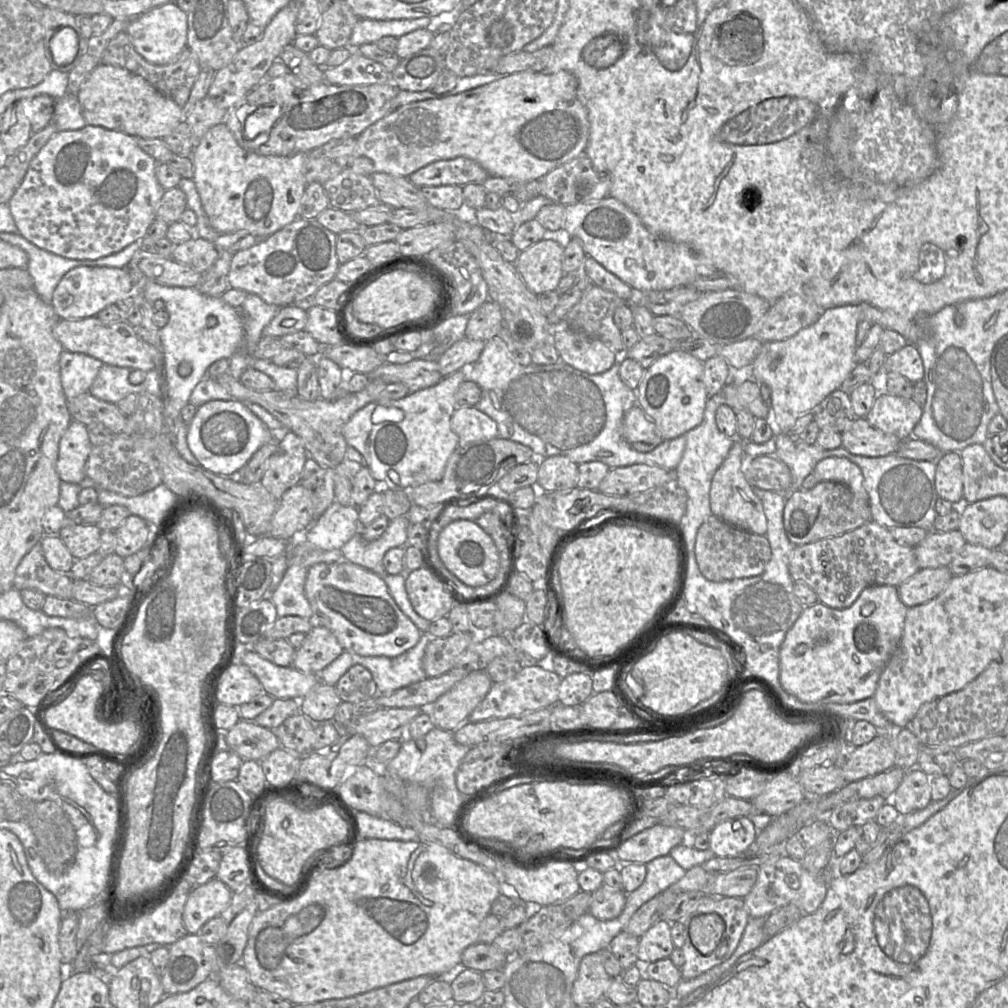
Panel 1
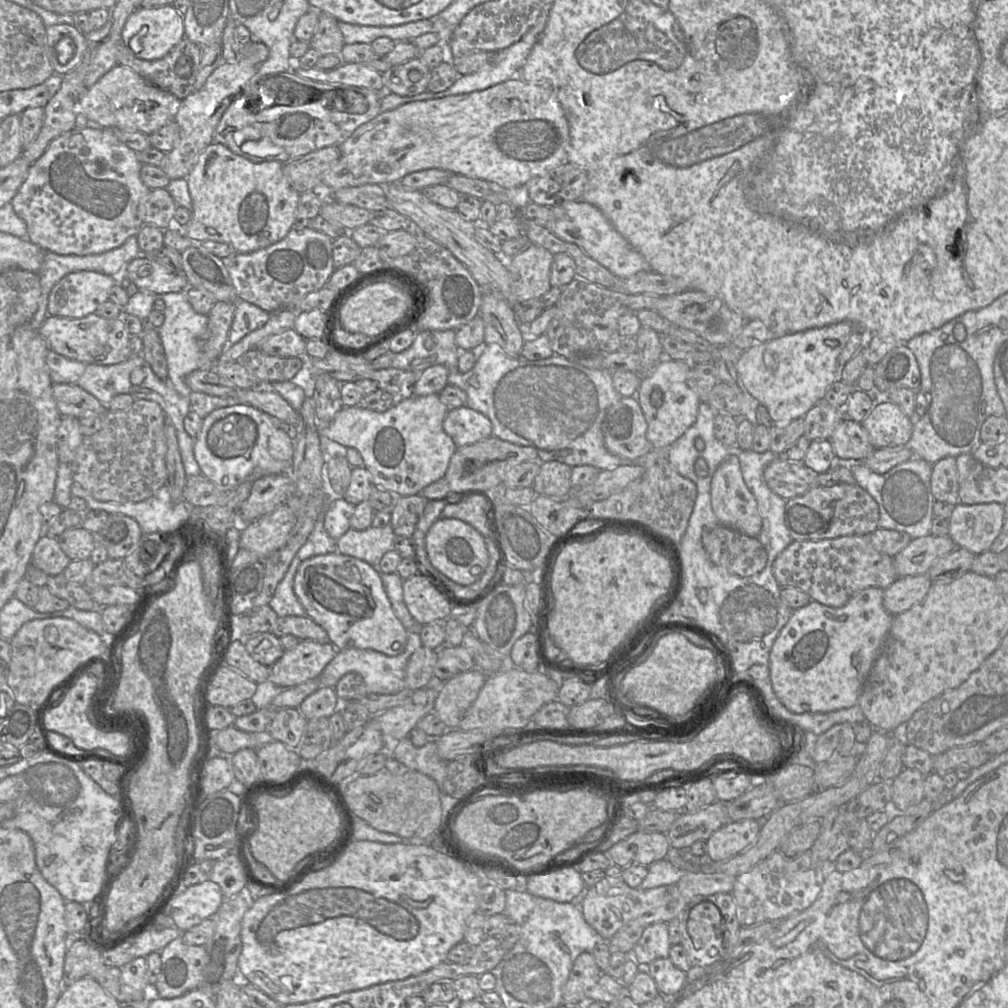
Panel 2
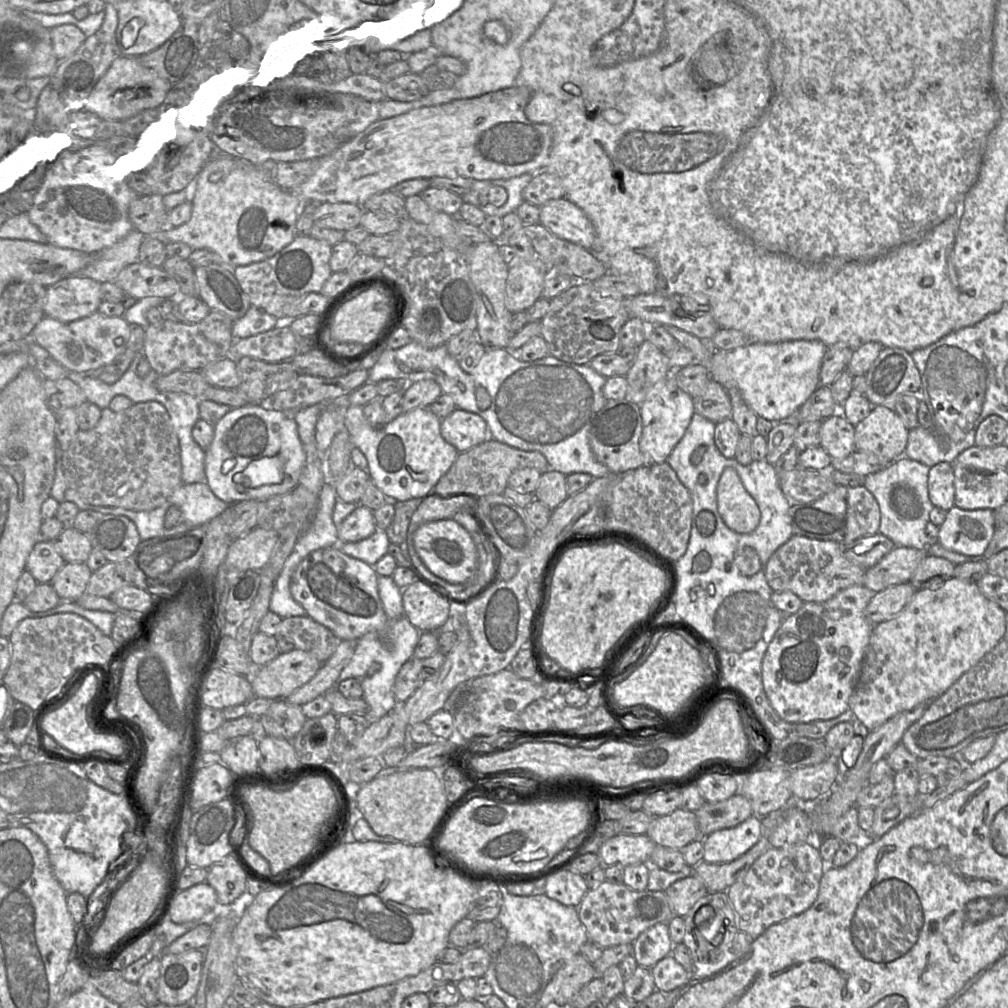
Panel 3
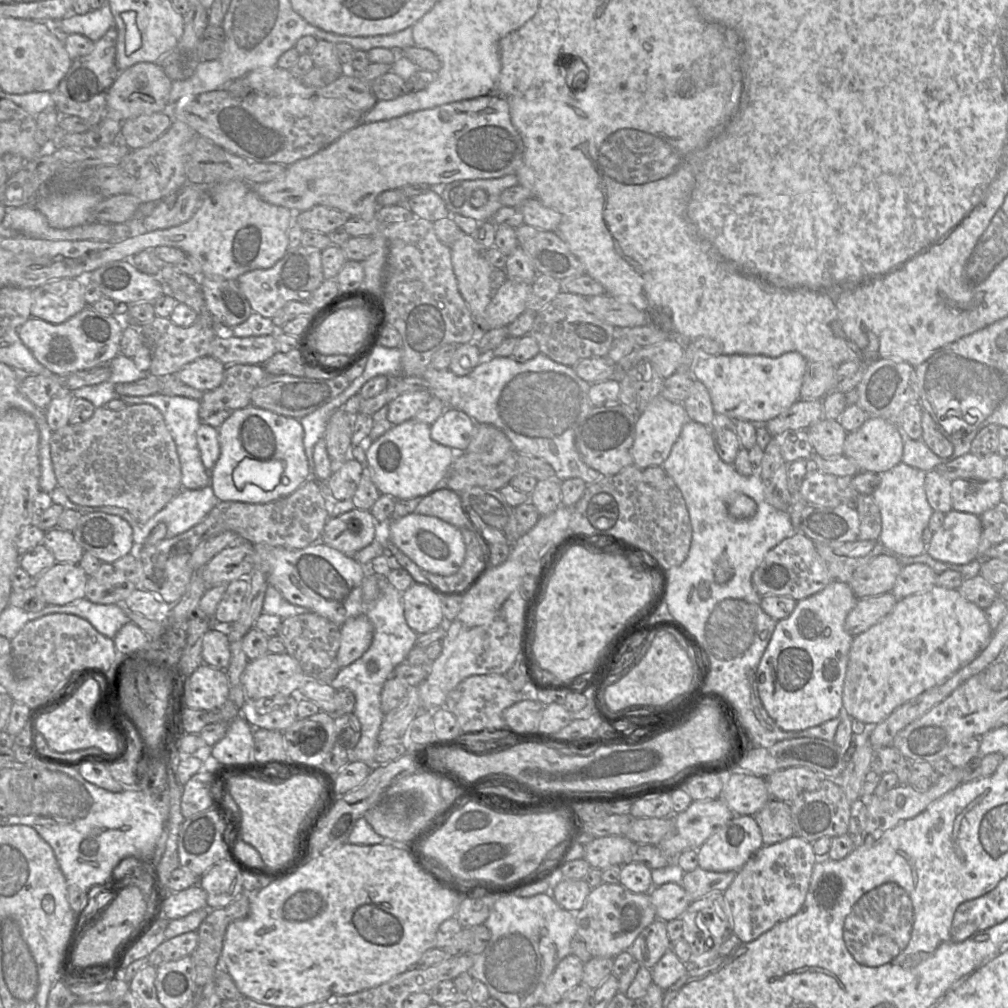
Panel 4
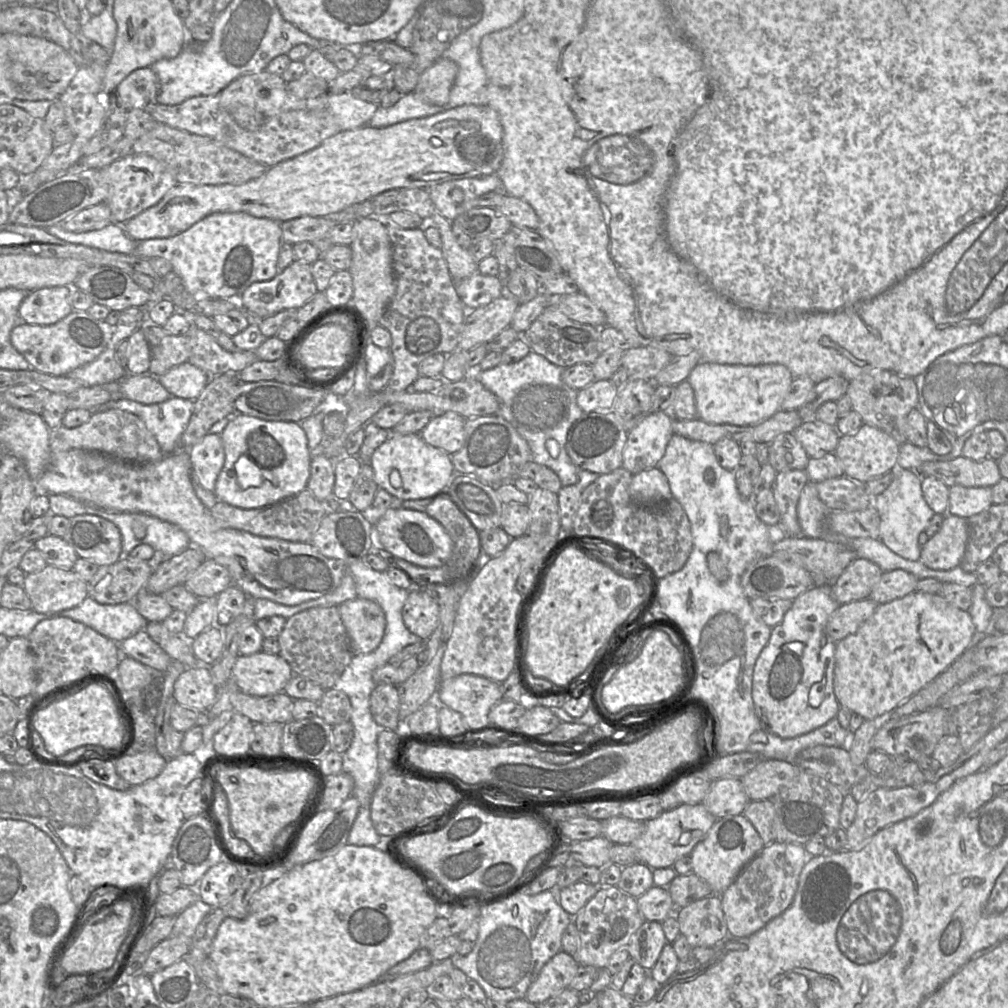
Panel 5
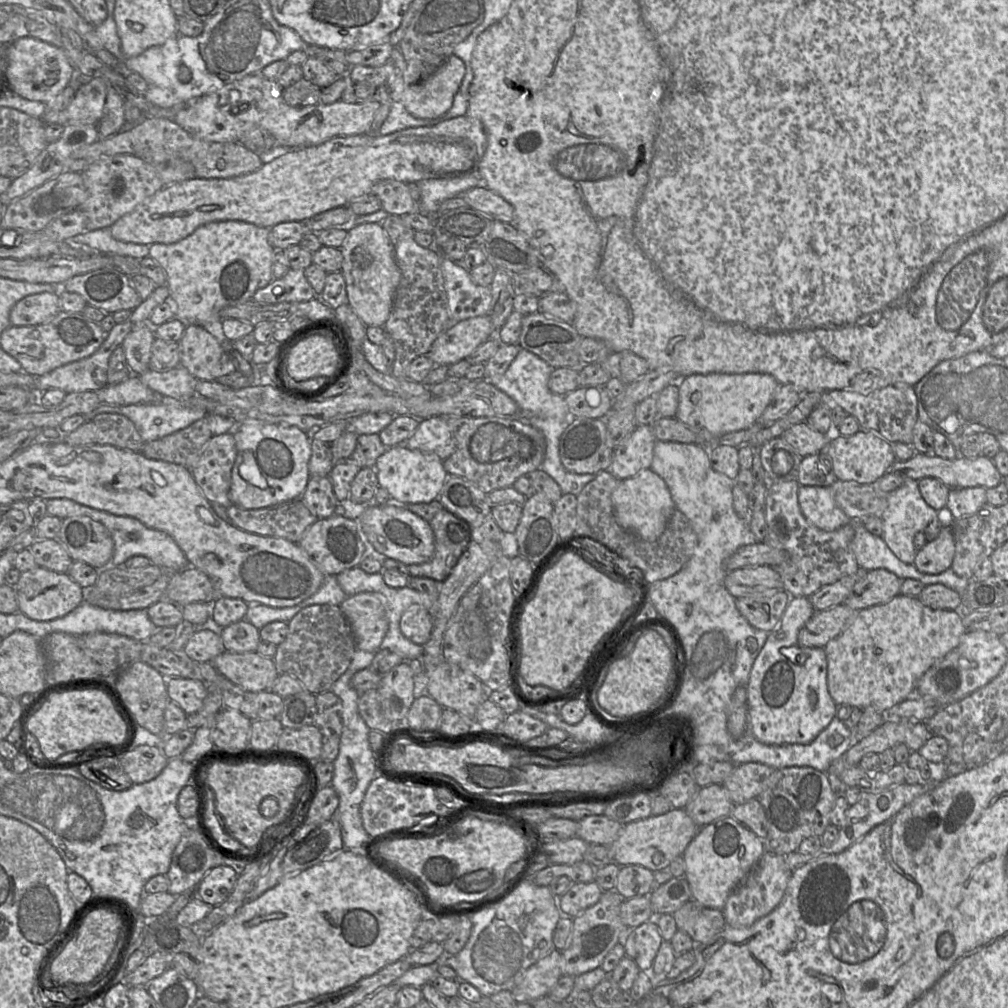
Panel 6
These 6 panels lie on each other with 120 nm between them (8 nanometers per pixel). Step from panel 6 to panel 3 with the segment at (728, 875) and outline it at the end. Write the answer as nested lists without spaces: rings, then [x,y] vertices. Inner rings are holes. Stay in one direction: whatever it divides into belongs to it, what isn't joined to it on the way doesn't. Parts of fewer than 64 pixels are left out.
[[[752,815],[739,825],[717,830],[703,839],[703,861],[731,862],[751,849],[763,836],[763,819]]]

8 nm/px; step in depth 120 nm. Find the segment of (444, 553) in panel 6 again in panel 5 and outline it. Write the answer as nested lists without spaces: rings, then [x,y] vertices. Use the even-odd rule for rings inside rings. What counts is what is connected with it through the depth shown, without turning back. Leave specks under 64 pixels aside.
[[[441,492],[435,496],[431,503],[426,507],[425,513],[440,523],[450,536],[451,540],[453,541],[452,554],[445,564],[441,564],[435,567],[418,567],[409,564],[409,566],[405,566],[401,572],[403,574],[404,572],[410,574],[411,578],[414,580],[429,580],[431,583],[447,585],[481,553],[479,532],[475,529],[469,519],[458,509],[449,494],[446,492]],[[411,571],[419,573],[421,577],[415,577]],[[436,574],[442,574],[444,576],[444,580],[437,579],[435,577]]]

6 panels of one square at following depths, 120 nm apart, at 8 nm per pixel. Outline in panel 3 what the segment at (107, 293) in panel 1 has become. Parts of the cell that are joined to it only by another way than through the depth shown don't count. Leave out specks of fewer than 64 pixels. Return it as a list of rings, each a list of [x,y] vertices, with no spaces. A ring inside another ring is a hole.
[[[72,275],[46,287],[43,313],[68,323],[96,312],[101,301],[99,282]]]

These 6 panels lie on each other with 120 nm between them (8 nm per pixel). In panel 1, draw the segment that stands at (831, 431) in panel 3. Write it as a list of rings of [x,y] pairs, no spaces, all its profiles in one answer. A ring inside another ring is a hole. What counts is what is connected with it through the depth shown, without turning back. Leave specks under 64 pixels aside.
[[[865,417],[857,418],[842,433],[842,447],[855,455],[887,456],[896,453],[903,443],[897,436],[872,426]]]

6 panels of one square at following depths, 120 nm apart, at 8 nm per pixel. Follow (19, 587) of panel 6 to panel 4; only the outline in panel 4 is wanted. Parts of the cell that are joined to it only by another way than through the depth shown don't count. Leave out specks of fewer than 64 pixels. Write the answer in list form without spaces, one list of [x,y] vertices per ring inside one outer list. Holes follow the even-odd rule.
[[[55,563],[33,580],[47,605],[67,605],[85,598],[87,574],[78,564]]]

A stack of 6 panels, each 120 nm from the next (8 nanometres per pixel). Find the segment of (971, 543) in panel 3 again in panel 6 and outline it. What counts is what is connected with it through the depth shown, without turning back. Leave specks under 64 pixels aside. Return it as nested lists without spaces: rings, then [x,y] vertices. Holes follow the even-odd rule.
[[[951,526],[942,527],[938,537],[917,551],[914,566],[925,574],[940,574],[951,567],[955,541]]]

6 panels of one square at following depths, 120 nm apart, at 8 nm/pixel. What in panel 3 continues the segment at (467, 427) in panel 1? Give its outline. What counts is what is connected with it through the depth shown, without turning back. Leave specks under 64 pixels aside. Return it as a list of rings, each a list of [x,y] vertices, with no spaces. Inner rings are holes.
[[[456,408],[441,419],[440,432],[445,441],[463,452],[489,438],[486,421],[478,414]]]

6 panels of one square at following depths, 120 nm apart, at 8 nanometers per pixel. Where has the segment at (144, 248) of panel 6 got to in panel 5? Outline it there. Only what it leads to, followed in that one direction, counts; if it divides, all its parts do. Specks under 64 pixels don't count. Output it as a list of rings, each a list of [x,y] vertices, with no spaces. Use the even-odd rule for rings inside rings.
[[[111,223],[101,229],[81,233],[67,231],[55,225],[46,228],[46,230],[49,234],[72,244],[110,252],[134,254],[139,242],[129,237],[123,231],[123,224]]]

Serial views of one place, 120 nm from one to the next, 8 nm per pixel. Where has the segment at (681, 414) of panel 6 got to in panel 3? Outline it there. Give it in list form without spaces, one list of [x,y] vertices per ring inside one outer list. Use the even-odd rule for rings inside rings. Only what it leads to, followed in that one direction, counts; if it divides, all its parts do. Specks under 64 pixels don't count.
[[[663,326],[681,347],[690,350],[698,364],[703,365],[712,380],[719,383],[726,391],[738,387],[744,401],[760,417],[771,422],[781,422],[791,417],[819,387],[819,375],[824,355],[828,346],[819,340],[791,340],[777,343],[751,343],[734,350],[716,350],[711,356],[704,344],[708,340],[699,339],[674,326]]]

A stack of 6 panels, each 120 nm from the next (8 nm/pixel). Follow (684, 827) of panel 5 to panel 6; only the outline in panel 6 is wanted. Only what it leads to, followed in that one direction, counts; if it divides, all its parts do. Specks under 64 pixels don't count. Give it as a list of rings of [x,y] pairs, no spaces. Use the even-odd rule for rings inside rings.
[[[671,809],[662,815],[652,815],[645,819],[630,822],[622,826],[620,836],[609,846],[611,848],[611,861],[619,866],[640,865],[652,872],[662,870],[669,867],[673,859],[683,855],[686,847],[693,840],[699,829],[685,809]]]

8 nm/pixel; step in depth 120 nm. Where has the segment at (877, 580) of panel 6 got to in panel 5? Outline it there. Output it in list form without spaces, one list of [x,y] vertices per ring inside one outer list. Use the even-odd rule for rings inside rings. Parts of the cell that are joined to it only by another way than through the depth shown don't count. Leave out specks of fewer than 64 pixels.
[[[902,569],[885,571],[868,598],[878,604],[891,602],[916,591],[918,580],[916,576]]]

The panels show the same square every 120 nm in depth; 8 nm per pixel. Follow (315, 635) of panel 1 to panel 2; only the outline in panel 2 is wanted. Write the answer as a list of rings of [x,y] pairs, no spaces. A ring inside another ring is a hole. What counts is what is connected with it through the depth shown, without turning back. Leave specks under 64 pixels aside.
[[[300,640],[295,647],[285,650],[270,667],[268,680],[288,688],[318,678],[336,653],[337,649],[331,642]]]

